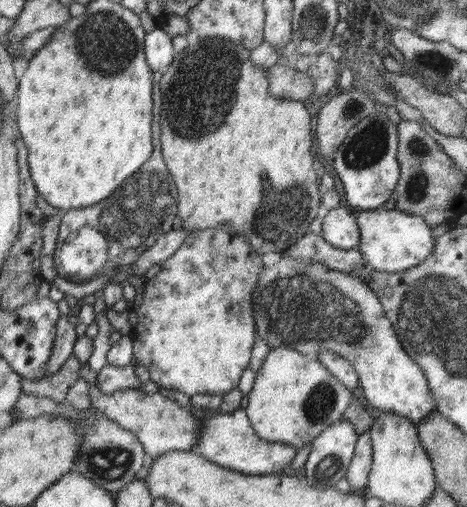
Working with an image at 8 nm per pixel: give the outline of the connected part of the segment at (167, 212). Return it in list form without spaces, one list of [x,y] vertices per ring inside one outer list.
[[[152,136],[154,154],[122,184],[104,200],[96,202],[94,206],[76,210],[68,210],[61,214],[58,244],[66,240],[74,231],[89,226],[106,236],[109,243],[108,258],[98,275],[122,266],[129,266],[137,258],[168,231],[172,230],[174,218],[178,216],[177,186],[168,167],[163,161],[160,140]]]

